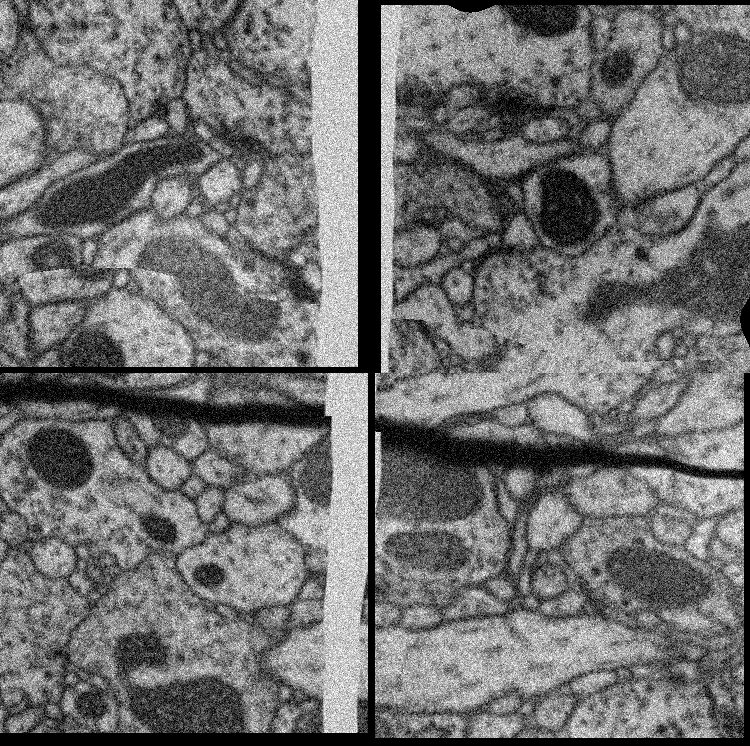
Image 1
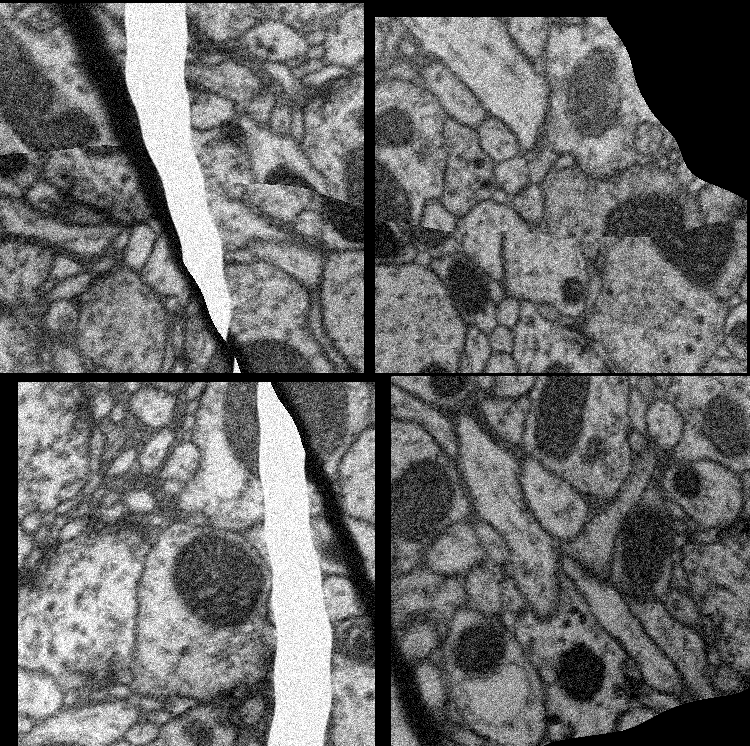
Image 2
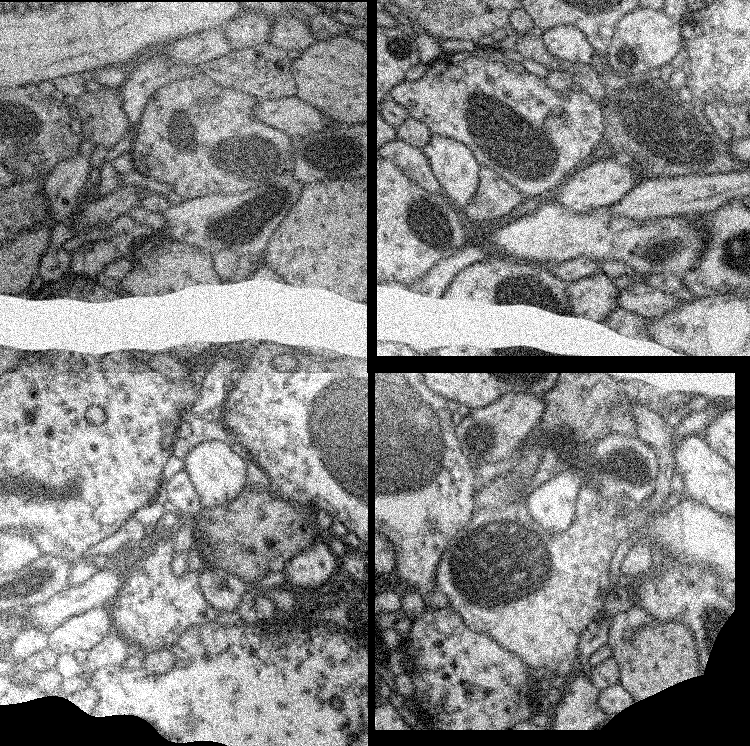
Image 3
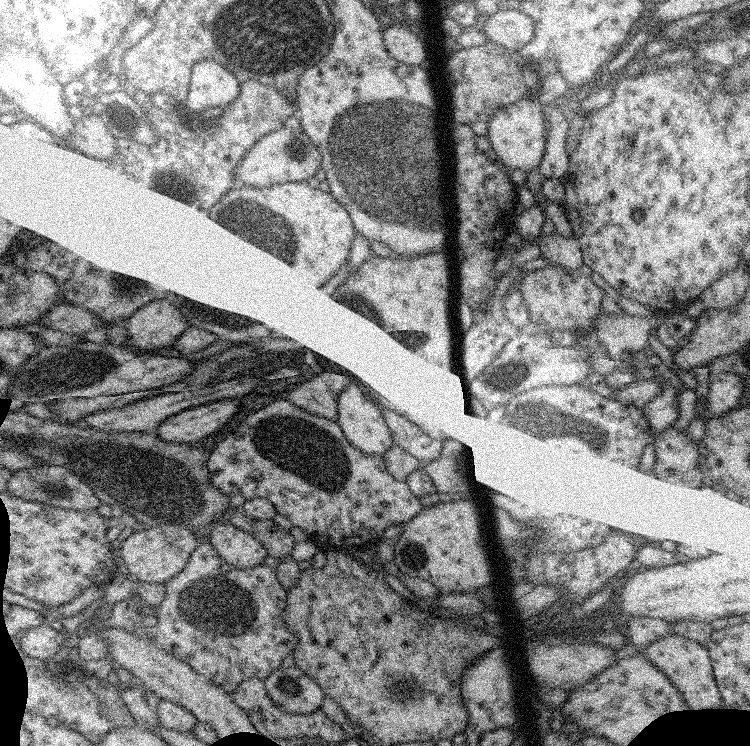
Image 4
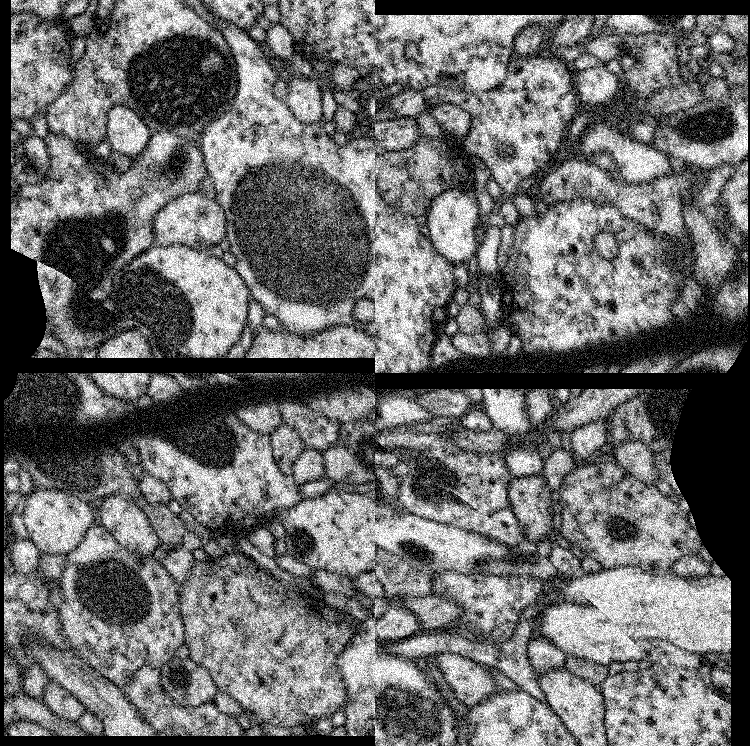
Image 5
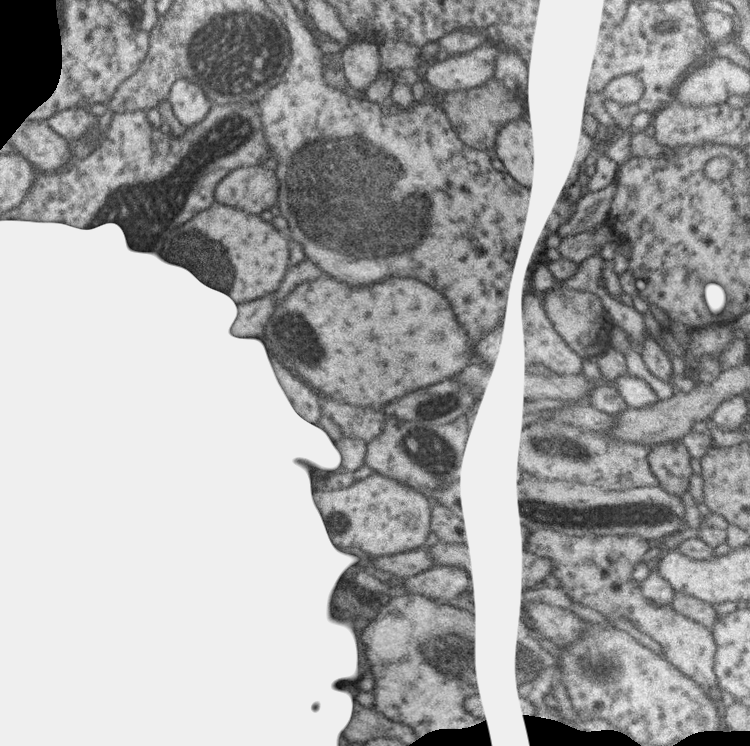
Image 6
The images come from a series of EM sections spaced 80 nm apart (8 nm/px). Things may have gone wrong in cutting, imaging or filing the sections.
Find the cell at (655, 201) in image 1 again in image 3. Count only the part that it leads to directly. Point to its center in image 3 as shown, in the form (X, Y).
(0, 552)

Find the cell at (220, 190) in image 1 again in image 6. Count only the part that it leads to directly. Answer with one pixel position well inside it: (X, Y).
(463, 72)

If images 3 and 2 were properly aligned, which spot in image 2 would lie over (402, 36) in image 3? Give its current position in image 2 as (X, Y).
(582, 288)

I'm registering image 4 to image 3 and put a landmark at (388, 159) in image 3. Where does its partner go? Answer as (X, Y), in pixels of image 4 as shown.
(428, 438)

